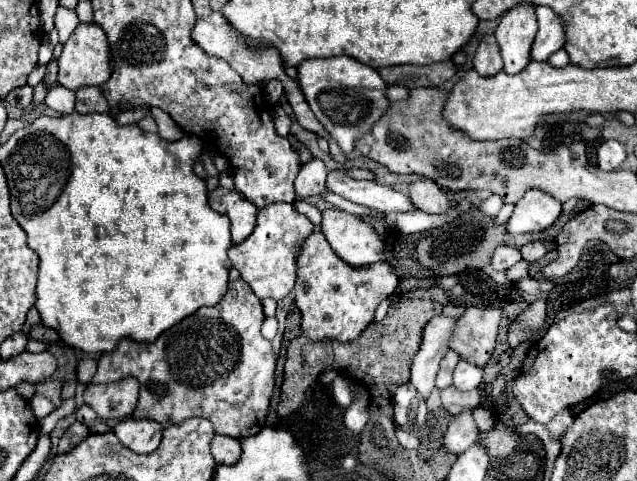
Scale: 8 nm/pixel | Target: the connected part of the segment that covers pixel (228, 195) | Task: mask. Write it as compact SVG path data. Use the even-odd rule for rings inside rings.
M219 186L213 192L209 192L209 206L219 214L229 216L233 244L243 242L253 232L257 208L249 200L241 198L237 192Z

